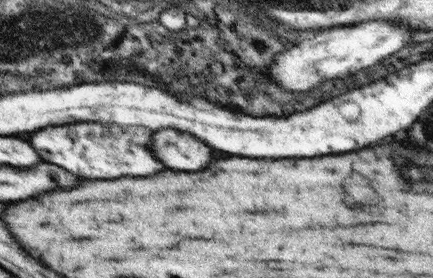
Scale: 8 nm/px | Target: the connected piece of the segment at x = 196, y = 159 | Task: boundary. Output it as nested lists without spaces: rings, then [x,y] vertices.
[[[172,128],[152,132],[150,138],[150,152],[154,152],[154,158],[170,170],[200,170],[212,160],[214,154],[214,150],[206,148],[206,144],[202,144],[200,140]]]

